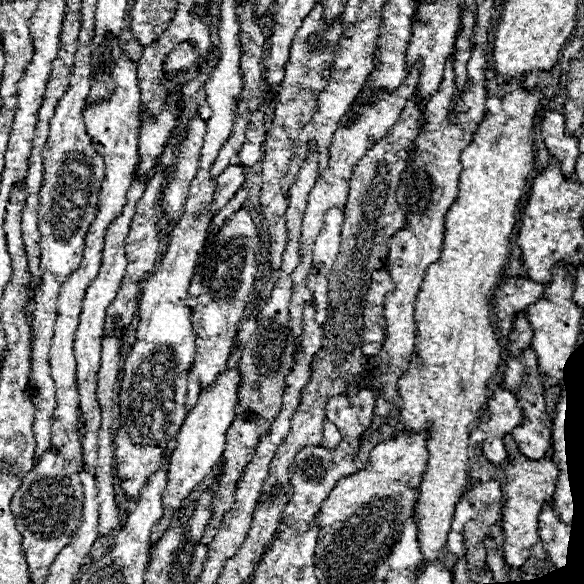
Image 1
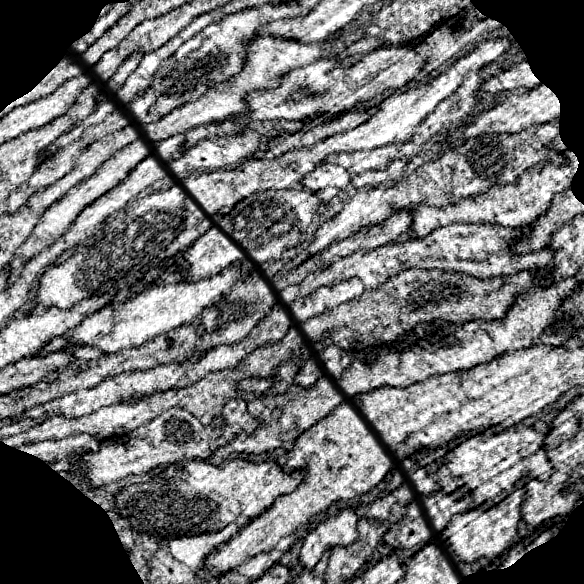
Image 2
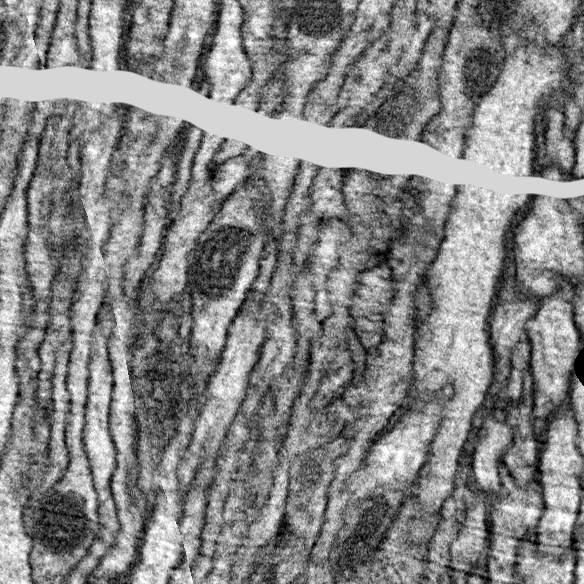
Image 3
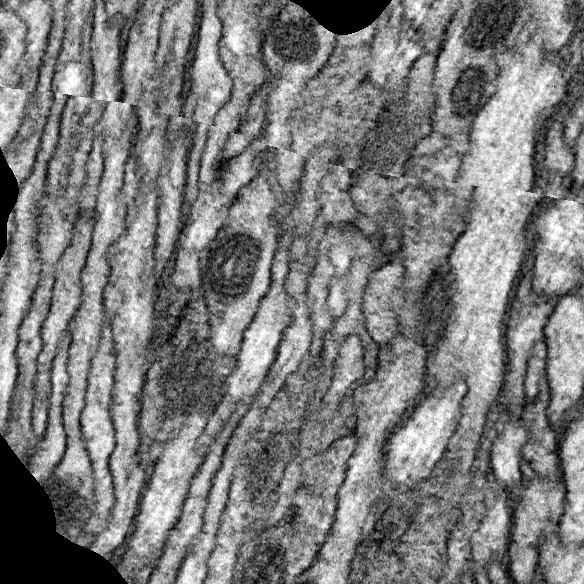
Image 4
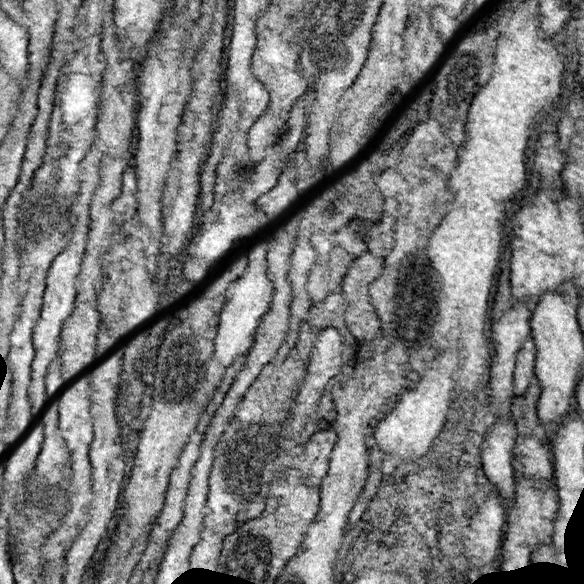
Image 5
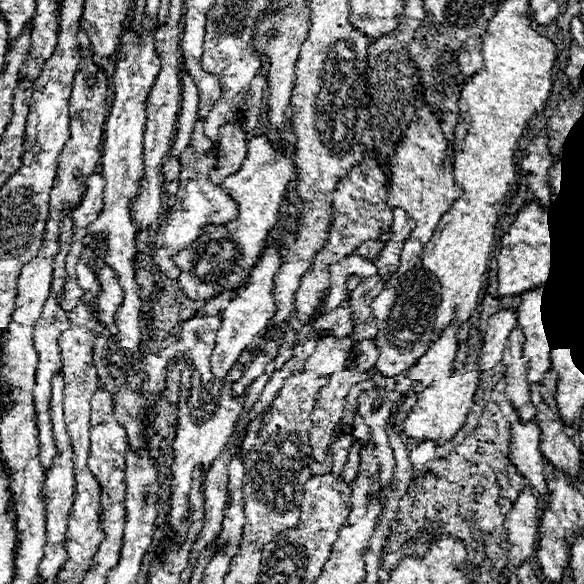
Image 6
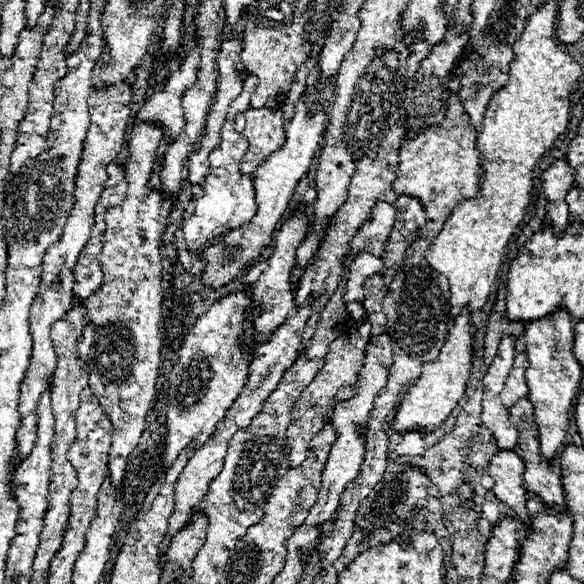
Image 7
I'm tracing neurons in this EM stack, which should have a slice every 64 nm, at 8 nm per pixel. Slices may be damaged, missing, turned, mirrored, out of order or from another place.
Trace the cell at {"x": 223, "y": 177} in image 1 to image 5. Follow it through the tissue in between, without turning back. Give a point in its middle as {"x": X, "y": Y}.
{"x": 265, "y": 177}

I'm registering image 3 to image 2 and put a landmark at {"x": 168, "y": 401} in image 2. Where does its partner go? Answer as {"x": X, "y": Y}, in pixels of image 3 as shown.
{"x": 284, "y": 461}

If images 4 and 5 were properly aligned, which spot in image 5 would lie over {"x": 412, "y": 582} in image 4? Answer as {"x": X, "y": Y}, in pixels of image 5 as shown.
{"x": 402, "y": 574}

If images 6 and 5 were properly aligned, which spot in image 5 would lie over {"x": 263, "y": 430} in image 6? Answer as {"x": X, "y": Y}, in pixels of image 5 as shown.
{"x": 236, "y": 417}

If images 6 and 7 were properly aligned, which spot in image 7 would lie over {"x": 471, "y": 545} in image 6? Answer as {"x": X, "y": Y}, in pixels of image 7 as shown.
{"x": 441, "y": 553}

